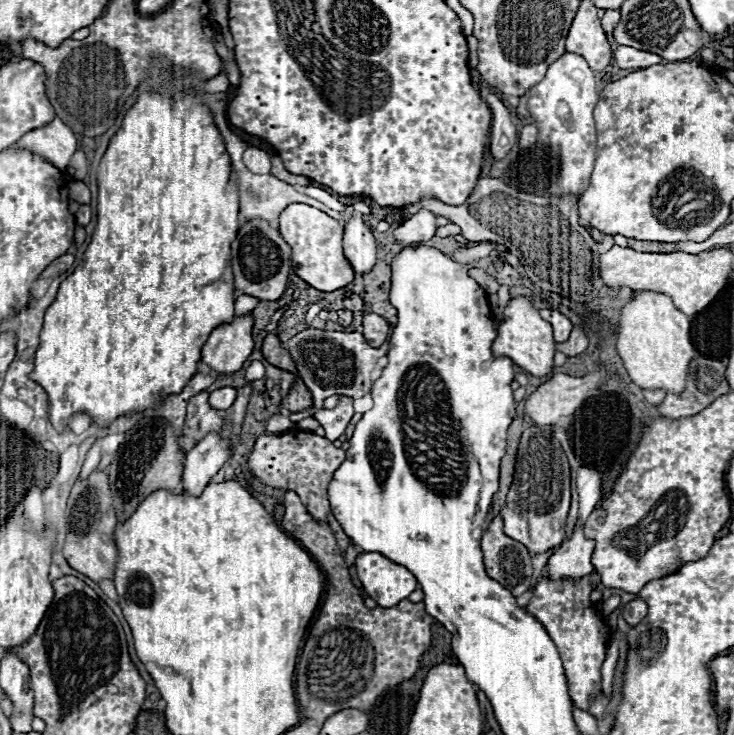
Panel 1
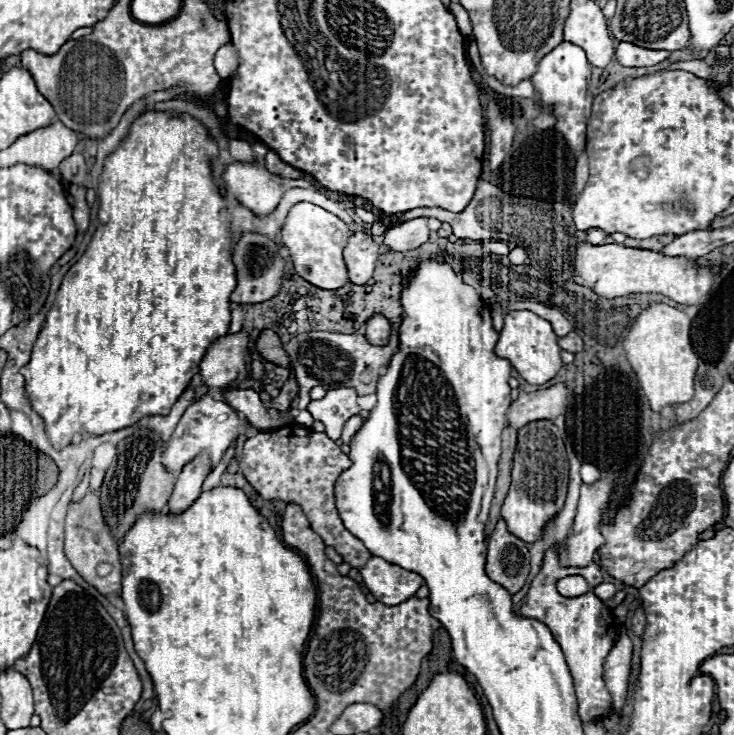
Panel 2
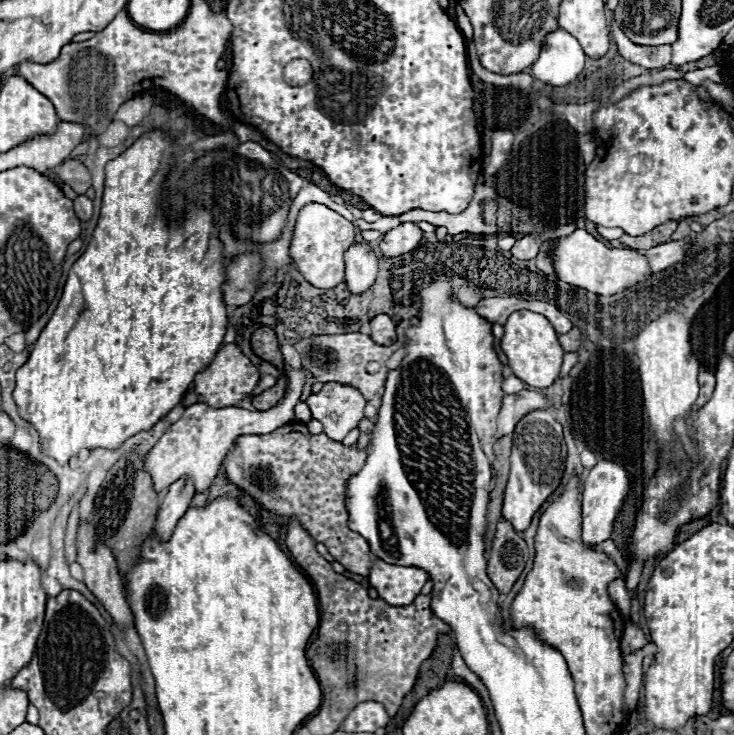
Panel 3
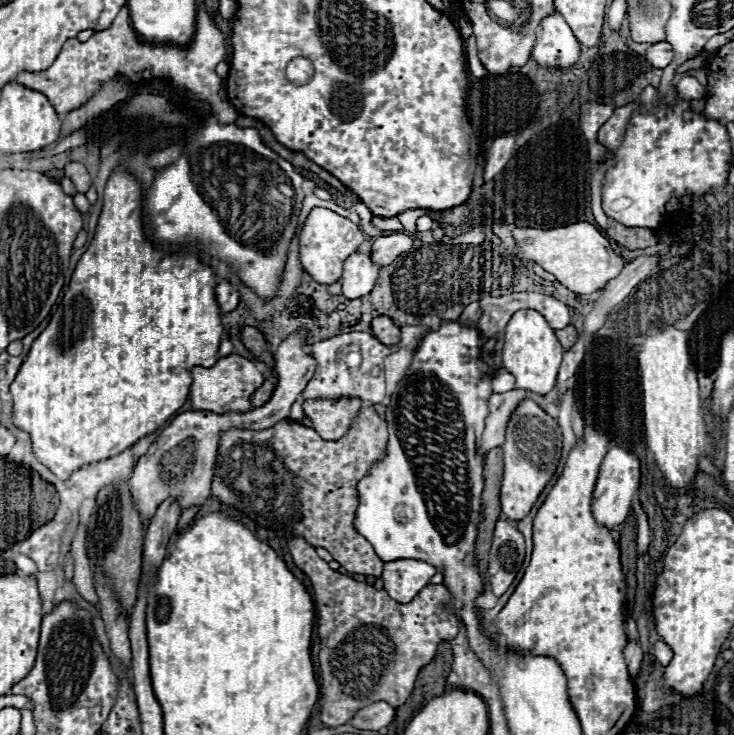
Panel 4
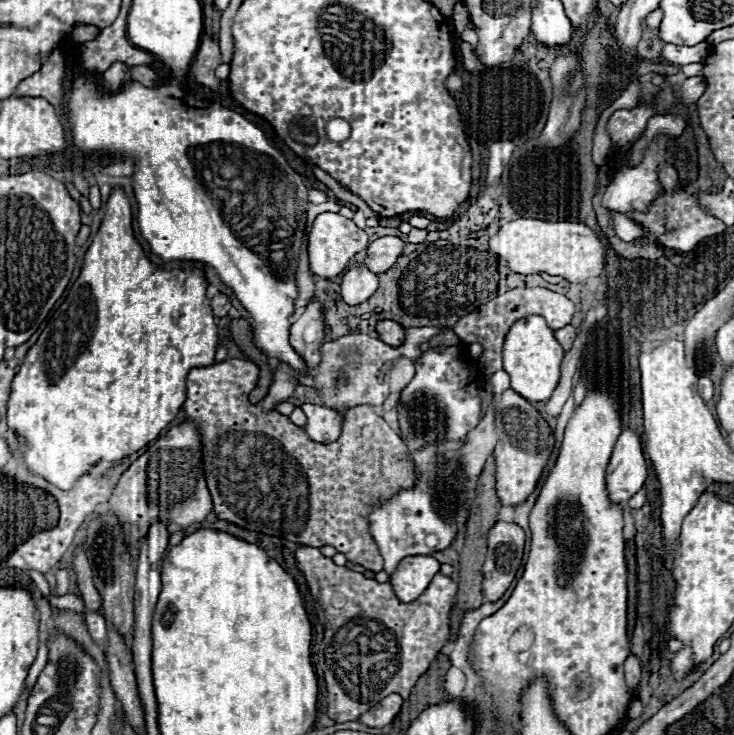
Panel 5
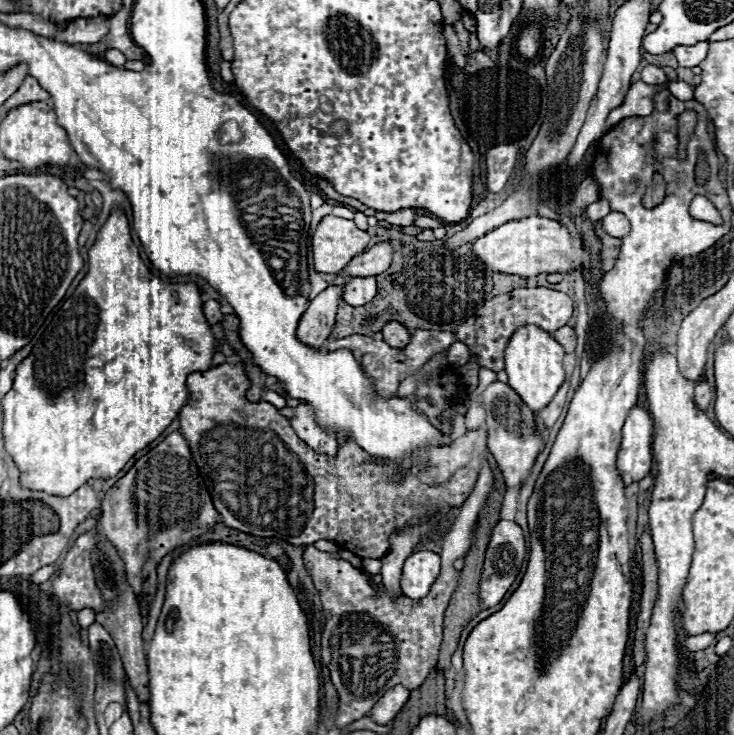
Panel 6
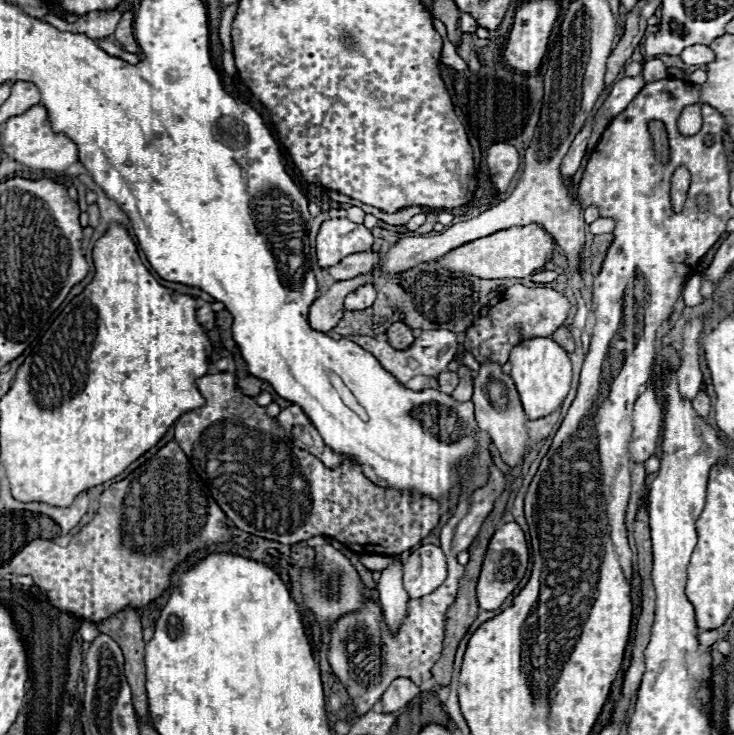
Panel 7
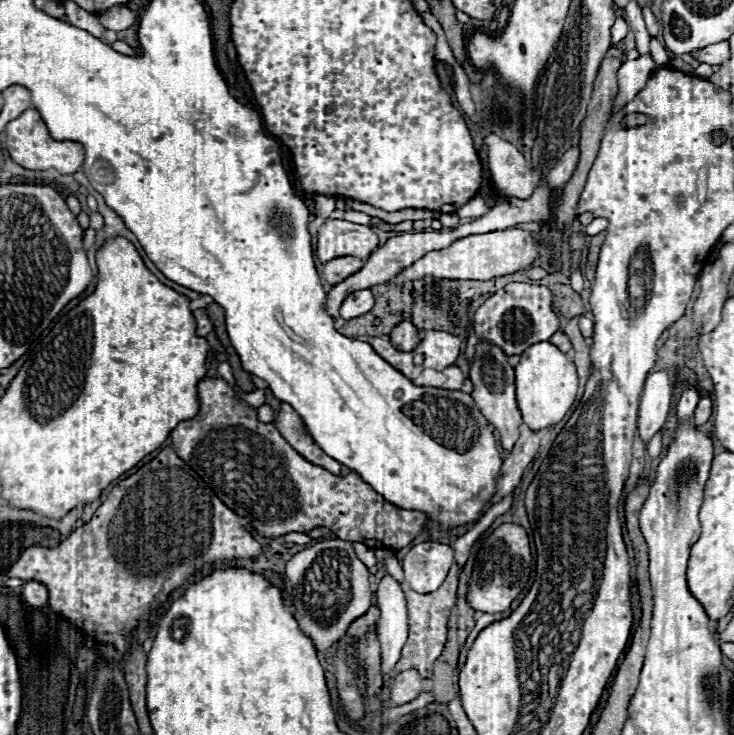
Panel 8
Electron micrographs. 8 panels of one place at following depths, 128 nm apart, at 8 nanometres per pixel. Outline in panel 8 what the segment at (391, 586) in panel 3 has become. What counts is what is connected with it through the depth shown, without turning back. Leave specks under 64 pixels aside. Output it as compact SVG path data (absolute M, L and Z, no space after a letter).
M438 542L416 544L402 560L404 580L418 594L434 592L444 582L452 562L454 550L450 546Z

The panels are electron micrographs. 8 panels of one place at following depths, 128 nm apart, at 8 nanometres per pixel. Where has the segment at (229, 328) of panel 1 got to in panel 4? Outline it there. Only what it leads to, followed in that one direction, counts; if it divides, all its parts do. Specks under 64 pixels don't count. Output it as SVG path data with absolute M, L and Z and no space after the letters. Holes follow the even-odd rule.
M230 354L230 356L220 358L212 368L196 366L192 370L192 376L194 376L194 382L190 386L192 408L194 410L212 410L218 414L232 412L232 410L236 410L236 412L250 410L250 395L264 382L264 378L256 370L254 362L250 362L238 354ZM240 376L250 376L250 378L240 378Z

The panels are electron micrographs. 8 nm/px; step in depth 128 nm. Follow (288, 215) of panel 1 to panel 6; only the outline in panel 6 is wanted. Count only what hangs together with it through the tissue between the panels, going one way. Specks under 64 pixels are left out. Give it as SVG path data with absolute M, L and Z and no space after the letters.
M324 216L312 236L312 254L316 272L338 274L348 262L366 250L370 234L356 228L352 220Z

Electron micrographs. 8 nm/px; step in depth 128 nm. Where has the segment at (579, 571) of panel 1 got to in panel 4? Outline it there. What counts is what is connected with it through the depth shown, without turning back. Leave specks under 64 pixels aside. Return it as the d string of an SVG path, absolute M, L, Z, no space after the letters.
M624 448L608 450L602 464L600 464L596 486L592 492L592 514L594 514L596 522L606 526L608 530L614 530L616 526L620 526L630 512L630 502L632 502L634 492L638 490L638 484L640 484L640 462L638 462L638 458L630 452L626 452Z

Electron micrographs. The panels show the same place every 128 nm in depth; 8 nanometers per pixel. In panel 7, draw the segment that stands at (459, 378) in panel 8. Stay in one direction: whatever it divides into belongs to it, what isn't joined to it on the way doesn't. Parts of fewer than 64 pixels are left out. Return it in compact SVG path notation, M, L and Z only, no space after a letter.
M444 370L444 372L438 374L438 384L440 384L438 386L440 392L450 394L458 386L458 374L456 372L450 372L450 370Z

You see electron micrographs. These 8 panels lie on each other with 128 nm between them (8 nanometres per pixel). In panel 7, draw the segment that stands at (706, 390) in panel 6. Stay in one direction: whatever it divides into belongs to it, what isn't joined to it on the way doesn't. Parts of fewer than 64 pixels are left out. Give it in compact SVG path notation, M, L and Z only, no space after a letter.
M698 392L696 398L692 400L692 404L694 404L694 410L698 412L698 416L708 416L711 409L711 400L706 396L706 392Z

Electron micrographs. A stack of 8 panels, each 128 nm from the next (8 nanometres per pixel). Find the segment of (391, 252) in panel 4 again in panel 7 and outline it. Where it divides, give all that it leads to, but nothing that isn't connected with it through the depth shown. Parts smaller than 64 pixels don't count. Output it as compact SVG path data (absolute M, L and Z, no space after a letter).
M358 252L346 256L340 264L328 268L334 280L350 280L360 274L370 274L376 270L380 264L380 254L378 252Z

